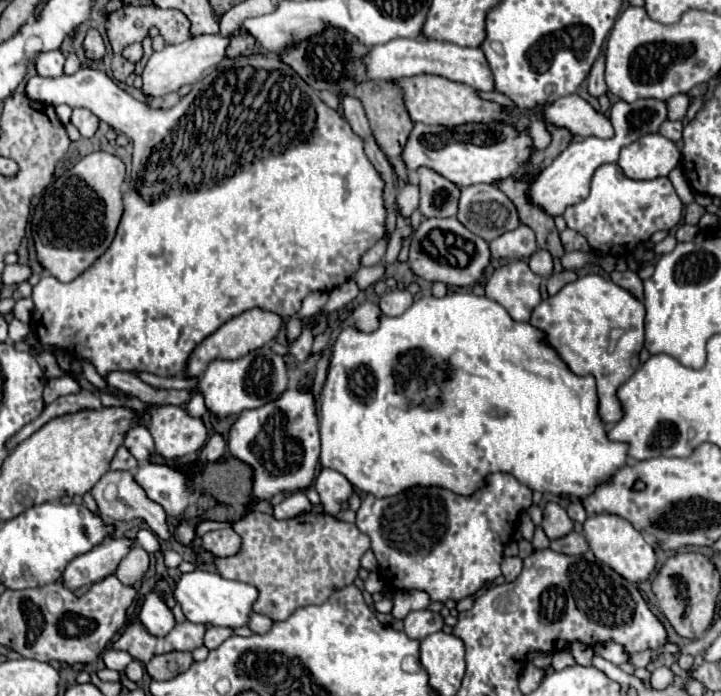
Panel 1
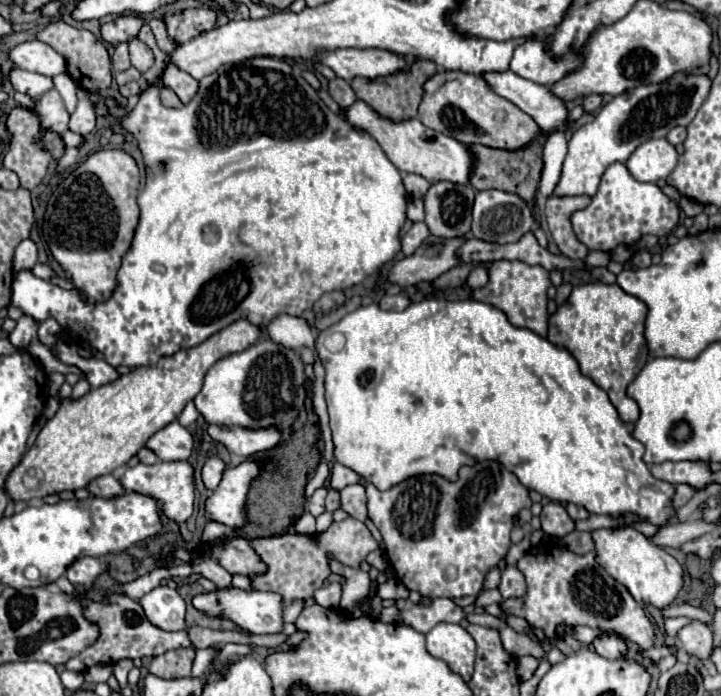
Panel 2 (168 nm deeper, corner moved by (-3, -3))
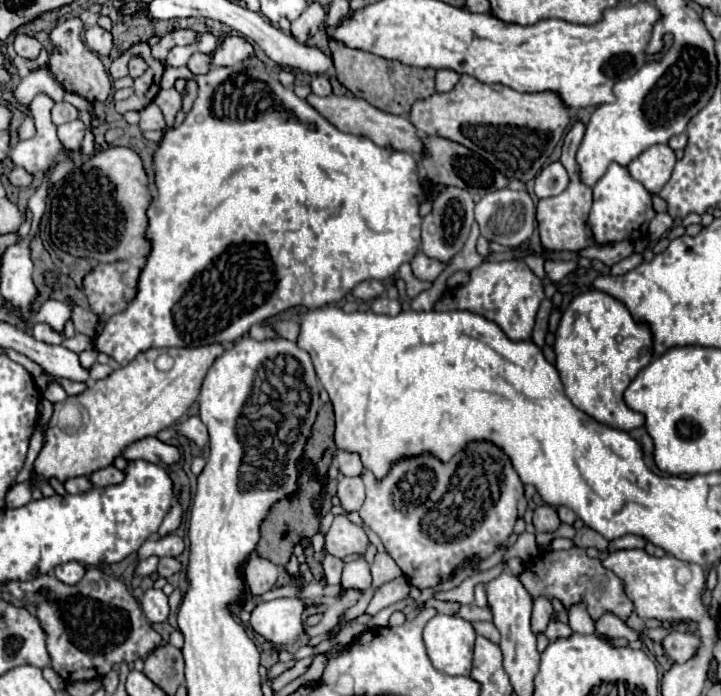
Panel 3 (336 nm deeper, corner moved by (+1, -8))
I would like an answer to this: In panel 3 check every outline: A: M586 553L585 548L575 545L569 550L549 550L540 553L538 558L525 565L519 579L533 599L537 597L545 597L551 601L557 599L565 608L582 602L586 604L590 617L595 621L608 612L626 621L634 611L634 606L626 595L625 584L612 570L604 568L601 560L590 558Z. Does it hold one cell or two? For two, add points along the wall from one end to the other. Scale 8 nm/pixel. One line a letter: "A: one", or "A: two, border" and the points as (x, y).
A: one

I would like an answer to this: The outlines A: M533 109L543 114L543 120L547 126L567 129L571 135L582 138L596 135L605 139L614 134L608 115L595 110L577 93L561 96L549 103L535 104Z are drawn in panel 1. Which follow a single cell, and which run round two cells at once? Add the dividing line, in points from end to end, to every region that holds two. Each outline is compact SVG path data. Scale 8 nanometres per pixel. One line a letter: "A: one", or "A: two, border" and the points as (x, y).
A: one

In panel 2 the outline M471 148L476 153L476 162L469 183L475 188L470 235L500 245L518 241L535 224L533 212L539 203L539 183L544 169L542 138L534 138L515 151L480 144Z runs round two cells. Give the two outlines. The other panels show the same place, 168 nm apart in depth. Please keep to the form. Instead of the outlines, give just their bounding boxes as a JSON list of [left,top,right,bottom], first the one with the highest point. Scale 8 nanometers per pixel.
[[470,137,544,212],[470,190,534,245]]

